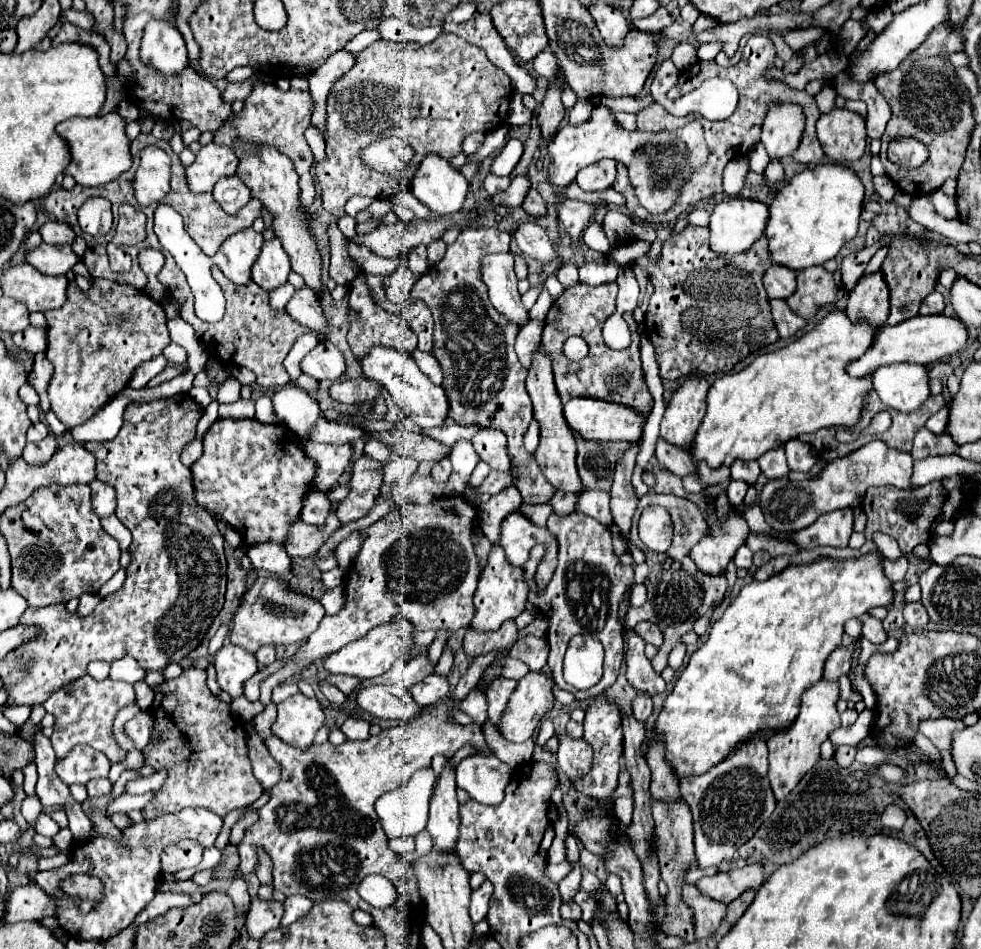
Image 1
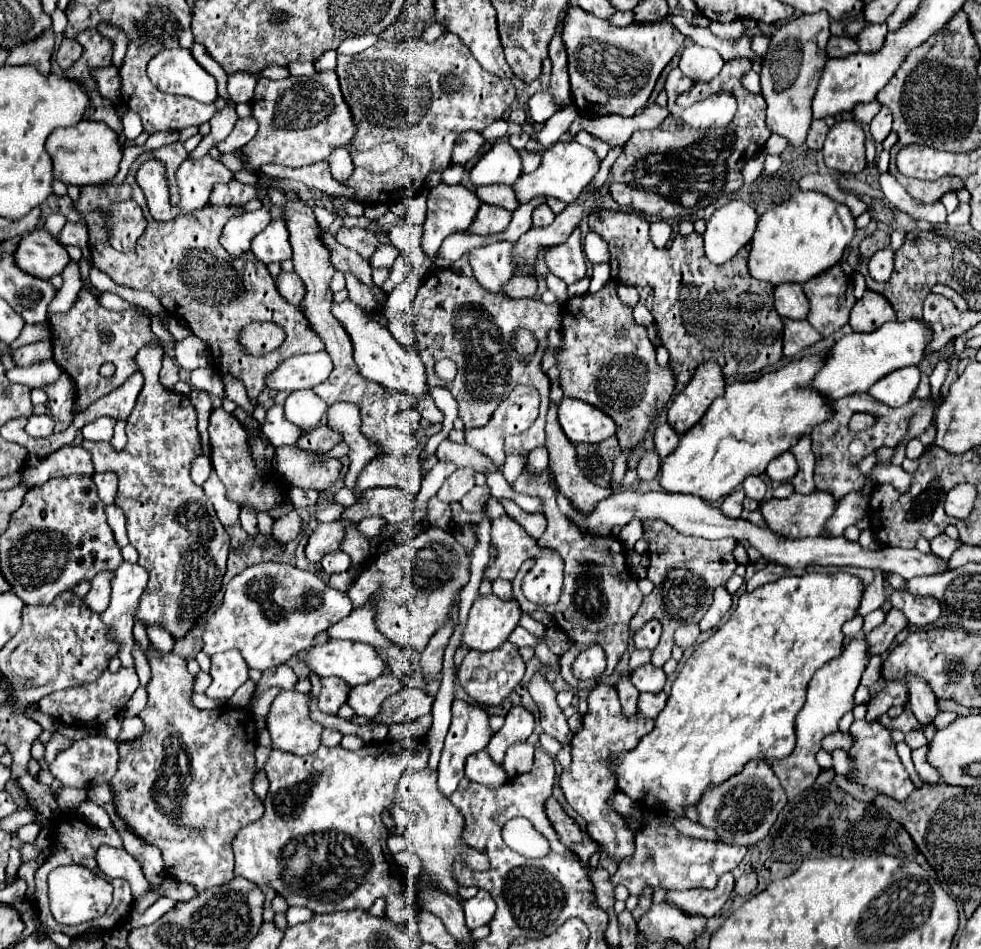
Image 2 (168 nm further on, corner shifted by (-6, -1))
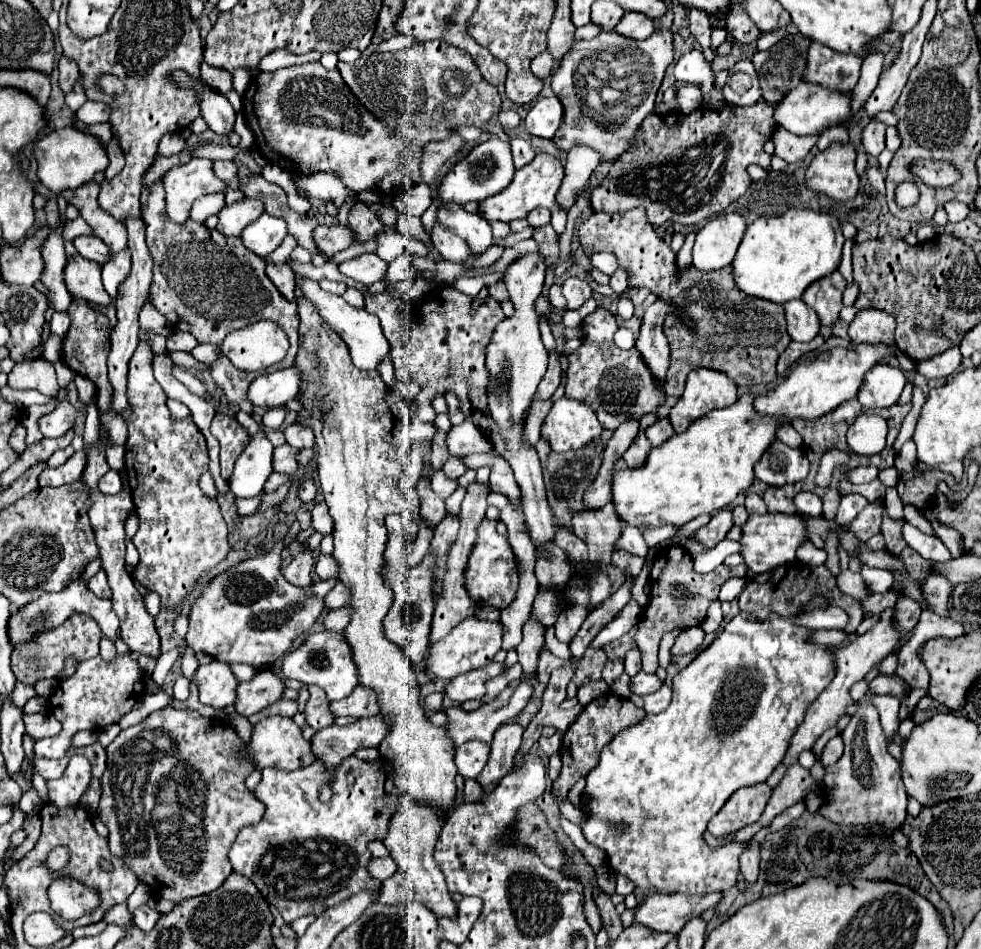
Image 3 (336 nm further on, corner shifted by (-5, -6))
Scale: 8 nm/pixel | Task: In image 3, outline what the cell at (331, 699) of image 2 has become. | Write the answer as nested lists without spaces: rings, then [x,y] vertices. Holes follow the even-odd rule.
[[[308,687],[310,691],[310,697],[308,697],[308,703],[306,703],[306,723],[312,727],[312,729],[322,729],[322,727],[328,727],[330,723],[334,723],[334,715],[330,715],[328,711],[328,699],[322,695],[322,691],[318,691],[318,687]]]

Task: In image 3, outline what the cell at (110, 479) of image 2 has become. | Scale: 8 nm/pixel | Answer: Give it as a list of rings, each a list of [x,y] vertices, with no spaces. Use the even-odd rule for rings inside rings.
[[[110,469],[110,471],[100,479],[98,487],[100,487],[100,489],[102,489],[102,493],[106,493],[106,495],[116,495],[118,491],[122,491],[120,475],[118,475],[116,471],[112,471],[112,469]]]

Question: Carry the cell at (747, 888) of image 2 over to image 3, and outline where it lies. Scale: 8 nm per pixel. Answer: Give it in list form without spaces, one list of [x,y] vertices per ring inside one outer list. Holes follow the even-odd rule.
[[[752,839],[748,849],[740,855],[740,871],[746,883],[754,883],[754,879],[758,877],[758,865],[760,865],[760,843]]]

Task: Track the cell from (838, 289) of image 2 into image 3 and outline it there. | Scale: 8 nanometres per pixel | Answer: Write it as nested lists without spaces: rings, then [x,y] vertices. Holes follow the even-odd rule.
[[[834,271],[834,275],[828,275],[826,279],[818,279],[818,283],[812,283],[806,289],[806,295],[802,295],[802,301],[812,307],[818,313],[818,319],[822,323],[820,335],[828,339],[832,335],[832,325],[838,319],[842,305],[842,293],[846,289],[844,277]]]

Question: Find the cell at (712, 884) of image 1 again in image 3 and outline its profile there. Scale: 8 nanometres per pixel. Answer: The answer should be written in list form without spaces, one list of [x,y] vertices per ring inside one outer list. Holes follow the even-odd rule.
[[[654,893],[644,899],[634,911],[634,925],[644,925],[652,931],[674,933],[692,917],[698,917],[712,905],[720,903],[722,893],[682,895],[682,893]]]

